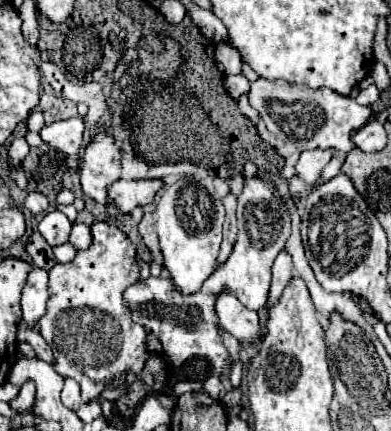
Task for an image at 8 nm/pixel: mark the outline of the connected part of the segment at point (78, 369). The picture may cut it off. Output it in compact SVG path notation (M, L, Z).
M96 221L92 225L92 235L94 235L94 241L90 249L78 251L74 261L64 263L64 265L54 265L48 271L50 275L48 277L48 293L50 293L48 309L38 321L40 335L46 339L46 343L54 351L54 363L52 363L54 369L62 377L72 377L80 385L82 399L86 403L98 397L106 385L116 383L116 379L120 379L124 373L130 373L130 371L140 373L146 363L146 347L144 347L146 331L142 325L136 325L130 319L130 311L126 309L124 299L122 299L124 289L138 281L140 269L134 261L136 249L124 233L120 233L116 227L104 221Z

